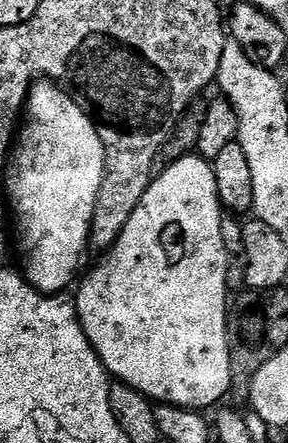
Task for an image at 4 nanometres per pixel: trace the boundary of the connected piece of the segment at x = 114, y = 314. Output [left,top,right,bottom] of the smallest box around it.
[74,156,234,412]

